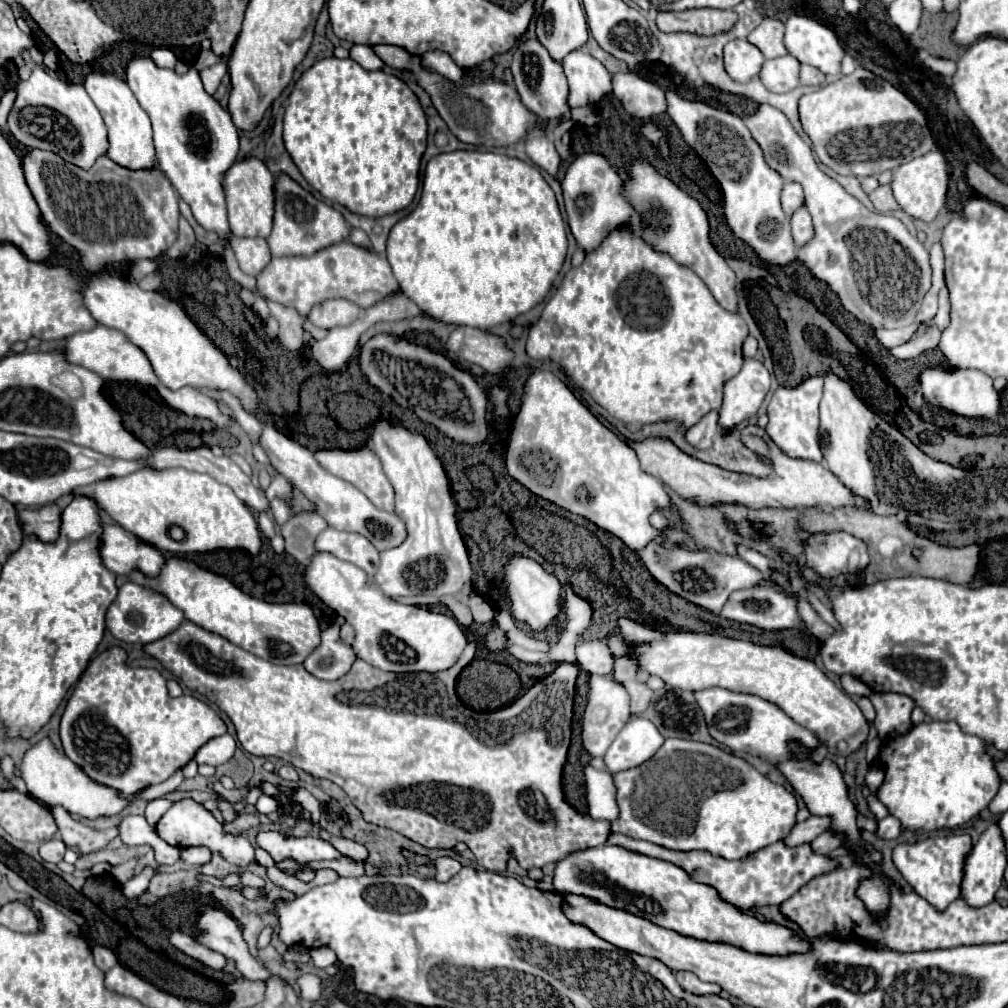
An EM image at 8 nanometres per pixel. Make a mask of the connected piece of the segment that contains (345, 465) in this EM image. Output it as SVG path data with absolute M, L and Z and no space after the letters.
M368 448L318 450L316 460L334 476L354 484L380 510L394 510L394 488L384 476L378 456Z

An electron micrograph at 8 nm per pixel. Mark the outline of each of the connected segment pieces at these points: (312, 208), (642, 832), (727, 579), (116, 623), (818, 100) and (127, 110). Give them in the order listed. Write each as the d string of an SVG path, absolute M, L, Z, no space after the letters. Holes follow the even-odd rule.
M280 172L274 180L274 224L266 238L272 256L310 256L320 248L344 242L350 234L350 226L344 216L330 204L316 200L290 176Z
M668 738L652 760L644 762L644 766L614 774L614 782L618 788L620 818L612 824L612 832L620 832L636 840L646 840L670 850L682 850L682 852L706 850L714 856L736 860L768 844L784 840L784 836L788 836L788 832L796 824L798 806L790 790L770 782L744 758L736 758L704 742Z
M660 540L650 542L642 552L638 552L642 562L646 564L646 568L650 570L650 574L664 584L670 592L718 614L724 606L724 602L728 600L730 592L740 590L740 588L754 588L754 586L772 586L778 592L784 592L780 588L780 584L776 584L770 576L766 576L764 572L752 568L748 562L744 562L742 558L734 558L734 556L726 556L726 554L718 554L712 550L698 550L698 552L686 552L682 548L674 548L674 550L664 550L660 546Z
M124 582L118 588L118 596L106 612L106 626L112 632L112 636L122 642L128 642L128 644L156 642L156 640L168 636L170 632L174 632L182 624L182 620L184 620L184 614L180 608L172 606L166 598L162 598L162 594L142 588L134 582ZM162 600L164 600L164 606L162 606Z
M866 68L804 94L800 120L820 162L842 176L882 174L936 146L922 110L904 92Z
M90 72L84 80L84 88L96 108L102 114L102 120L108 128L108 156L118 162L124 168L140 170L140 168L152 168L156 166L154 156L154 144L152 144L152 126L148 120L148 114L140 108L136 96L128 88L128 84L120 78L116 78L110 72Z

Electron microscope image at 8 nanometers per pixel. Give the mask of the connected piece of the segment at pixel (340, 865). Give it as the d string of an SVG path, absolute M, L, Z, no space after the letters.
M340 858L340 860L332 860L332 862L312 862L308 864L310 868L314 870L320 870L320 868L332 868L336 870L340 876L362 876L364 874L364 866L362 862L356 862L352 858Z

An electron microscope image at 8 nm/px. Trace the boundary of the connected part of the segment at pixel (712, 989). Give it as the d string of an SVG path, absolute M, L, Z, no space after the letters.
M676 972L676 980L690 994L720 994L720 988L716 984L706 984L692 972Z

